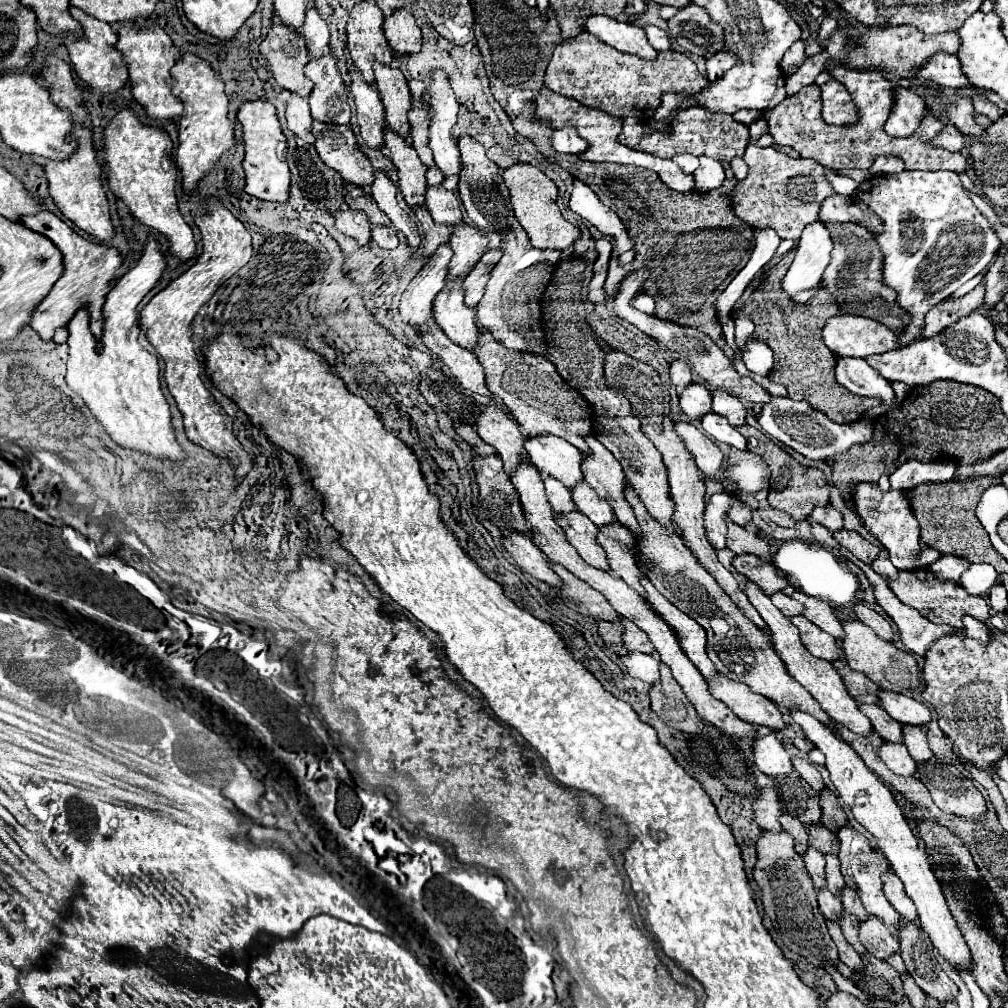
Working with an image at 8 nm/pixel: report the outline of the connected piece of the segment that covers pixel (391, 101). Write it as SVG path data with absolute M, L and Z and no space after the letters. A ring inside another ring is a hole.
M374 64L374 74L376 74L378 94L386 108L388 128L394 130L398 136L408 138L410 136L408 110L412 102L408 80L400 72L400 68L382 66L382 64Z

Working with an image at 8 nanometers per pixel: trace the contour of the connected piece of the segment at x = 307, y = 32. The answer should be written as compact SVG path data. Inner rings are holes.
M314 4L308 6L306 20L304 20L300 32L306 38L308 54L312 58L318 58L318 56L322 56L328 50L326 46L328 46L328 40L330 40L330 32L328 32L328 26L322 20L322 16L318 14L318 8Z

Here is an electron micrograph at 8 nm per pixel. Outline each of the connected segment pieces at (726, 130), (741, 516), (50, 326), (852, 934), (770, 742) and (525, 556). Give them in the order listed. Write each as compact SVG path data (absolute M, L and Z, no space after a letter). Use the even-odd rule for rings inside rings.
M704 108L680 110L678 116L672 120L672 134L654 132L650 136L642 136L644 126L640 124L638 118L622 118L622 124L624 124L622 134L620 134L622 144L636 148L636 150L652 152L652 154L662 156L662 158L670 158L674 152L690 152L694 156L706 154L710 158L730 162L730 158L744 154L748 138L750 138L748 126L736 122L732 116L724 116L720 112L706 112Z
M736 500L736 502L732 504L732 508L730 508L728 514L730 514L730 520L732 520L734 524L738 524L738 526L746 526L746 524L752 520L750 508L746 508L746 504L740 502L740 500Z
M36 200L36 202L38 202L38 212L34 216L22 216L22 222L30 230L36 230L36 232L44 234L54 244L58 244L58 248L64 254L64 272L56 280L56 284L52 286L52 290L48 292L48 296L44 296L42 304L38 304L38 308L34 308L30 326L44 340L52 340L56 328L66 326L80 306L88 306L88 310L90 310L90 328L92 328L92 332L96 336L100 336L102 334L102 316L100 316L100 310L102 310L106 294L112 290L112 286L108 286L108 284L114 280L116 270L122 266L122 254L118 250L106 246L106 244L92 242L92 240L80 236L62 218L58 218L54 212L50 212L48 206L42 200Z
M844 910L838 924L840 924L840 928L842 928L848 944L850 944L860 956L864 956L866 950L862 948L862 944L860 944L860 940L858 940L858 922L860 922L860 920L856 920L856 916L852 916L852 914L848 914L848 912Z
M774 732L756 738L752 746L754 746L754 760L756 760L756 766L760 772L764 772L766 776L772 776L772 778L792 774L792 770L794 770L792 758Z
M512 532L510 536L504 536L504 548L510 552L516 564L522 570L526 570L530 576L546 582L548 586L562 588L560 576L554 574L552 568L548 568L548 558L536 548L536 544L530 538L526 538L524 534Z

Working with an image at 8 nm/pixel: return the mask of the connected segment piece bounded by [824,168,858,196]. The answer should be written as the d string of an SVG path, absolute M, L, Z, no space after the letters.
M824 168L824 172L826 172L826 180L830 182L830 186L832 186L832 190L834 190L836 194L846 194L846 196L850 196L850 194L856 190L856 186L858 186L858 182L854 182L854 180L848 178L848 176L838 174L836 170Z

